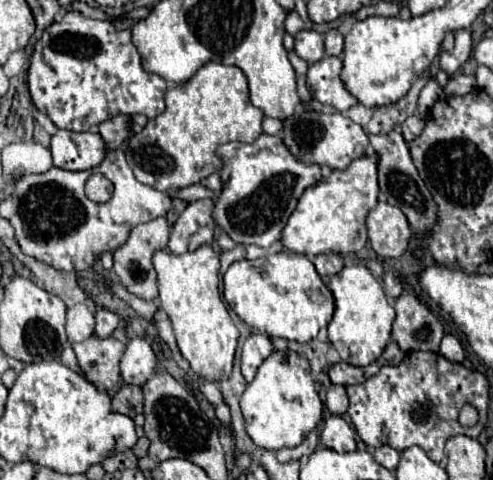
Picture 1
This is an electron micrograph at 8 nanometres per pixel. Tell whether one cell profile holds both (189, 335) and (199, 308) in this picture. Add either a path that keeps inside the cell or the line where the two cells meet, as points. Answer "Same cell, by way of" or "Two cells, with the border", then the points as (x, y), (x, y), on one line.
Same cell, by way of (198, 322)

